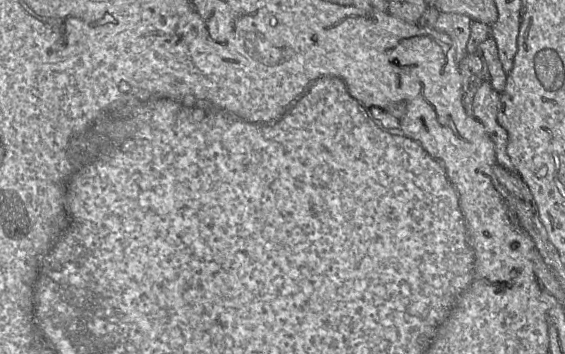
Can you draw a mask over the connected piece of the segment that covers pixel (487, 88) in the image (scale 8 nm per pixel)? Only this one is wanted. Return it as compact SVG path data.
M486 80L473 98L472 115L486 129L495 147L496 162L508 171L515 171L508 155L508 133L498 122L500 95Z

